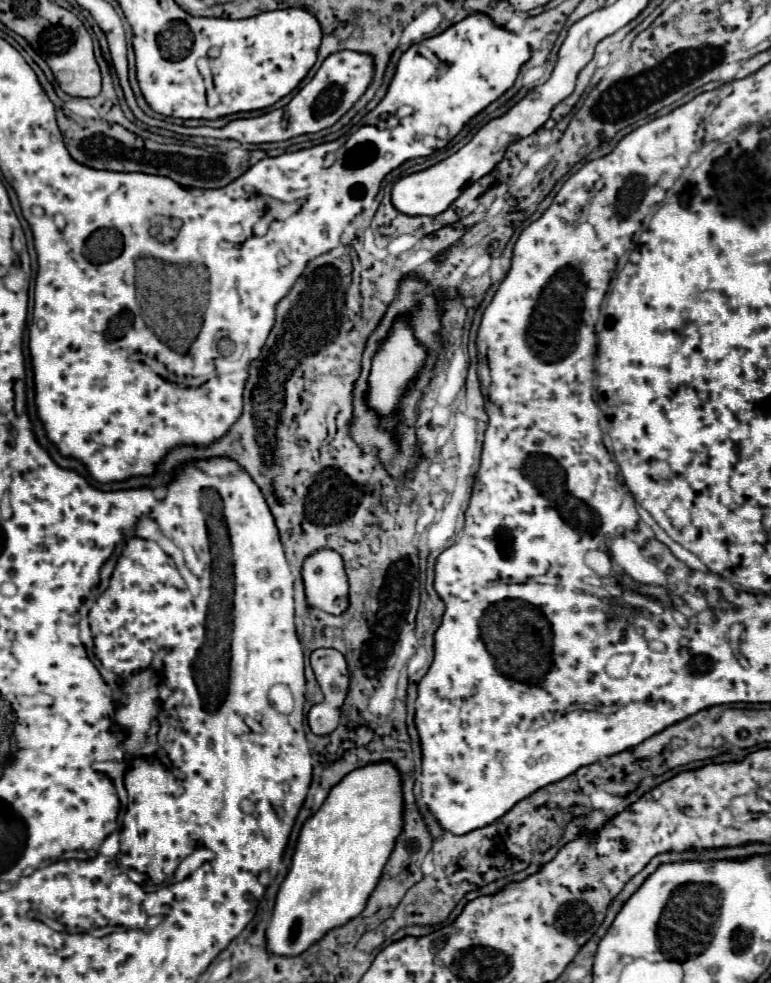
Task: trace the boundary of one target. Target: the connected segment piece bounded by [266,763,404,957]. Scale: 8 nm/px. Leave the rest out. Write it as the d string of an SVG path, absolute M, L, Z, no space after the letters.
M372 763L368 767L356 769L348 773L332 791L328 793L324 805L302 825L298 835L296 851L292 857L290 871L282 881L276 903L272 909L272 919L266 929L266 949L272 955L280 957L296 957L318 943L330 929L342 927L360 911L368 901L368 895L374 891L380 871L392 853L396 835L402 831L402 787L400 779L396 779L396 771L388 767L388 763Z

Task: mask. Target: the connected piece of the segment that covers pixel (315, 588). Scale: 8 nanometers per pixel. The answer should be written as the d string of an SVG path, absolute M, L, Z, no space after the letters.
M318 549L302 563L306 603L320 611L340 615L348 607L348 577L334 549Z

